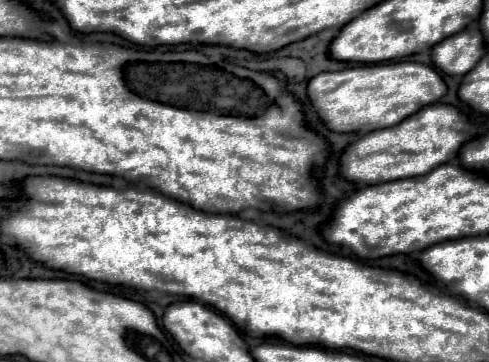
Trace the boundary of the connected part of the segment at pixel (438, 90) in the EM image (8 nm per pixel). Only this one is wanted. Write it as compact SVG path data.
M389 62L321 72L307 82L311 106L331 132L371 132L373 128L387 128L419 108L437 102L445 92L447 86L437 70L417 62Z

